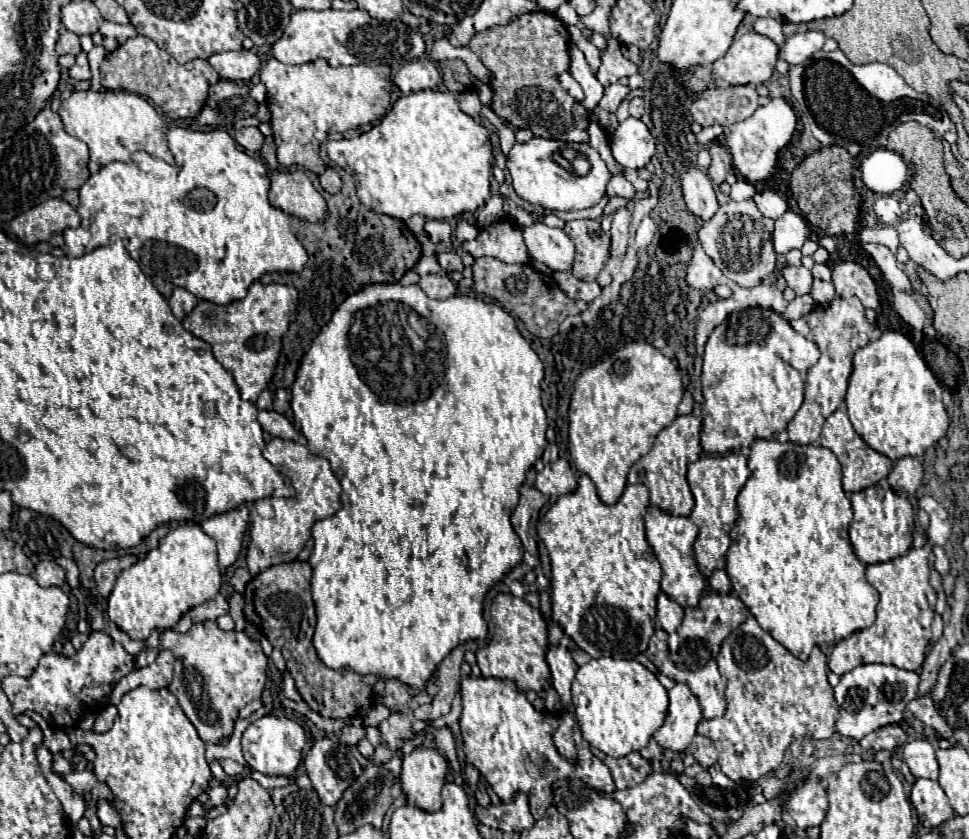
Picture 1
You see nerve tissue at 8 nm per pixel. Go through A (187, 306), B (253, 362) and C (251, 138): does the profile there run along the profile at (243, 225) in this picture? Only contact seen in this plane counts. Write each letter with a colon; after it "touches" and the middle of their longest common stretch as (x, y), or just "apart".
A: touches (188, 291)
B: touches (230, 301)
C: touches (240, 146)

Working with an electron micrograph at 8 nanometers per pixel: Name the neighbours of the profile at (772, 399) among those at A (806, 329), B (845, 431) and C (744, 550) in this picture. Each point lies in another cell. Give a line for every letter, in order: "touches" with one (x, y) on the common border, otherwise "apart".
A: touches (807, 370)
B: apart
C: touches (763, 439)

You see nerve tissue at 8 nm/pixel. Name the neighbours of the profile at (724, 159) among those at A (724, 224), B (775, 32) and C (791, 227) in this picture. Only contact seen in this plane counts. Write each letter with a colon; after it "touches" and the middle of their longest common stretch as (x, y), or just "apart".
A: apart
B: apart
C: apart

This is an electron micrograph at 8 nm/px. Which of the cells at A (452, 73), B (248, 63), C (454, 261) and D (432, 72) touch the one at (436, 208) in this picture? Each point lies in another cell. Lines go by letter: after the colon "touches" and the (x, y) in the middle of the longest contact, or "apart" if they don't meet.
A: touches (450, 91)
B: apart
C: apart
D: touches (420, 89)

